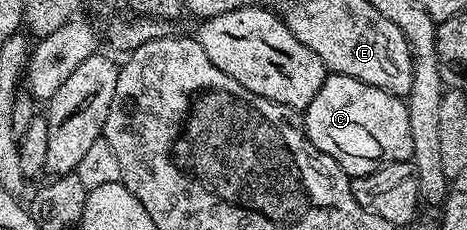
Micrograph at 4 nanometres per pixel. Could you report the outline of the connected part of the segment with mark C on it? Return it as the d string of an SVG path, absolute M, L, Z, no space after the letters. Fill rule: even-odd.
M327 73L320 92L306 105L304 125L312 144L332 156L351 176L370 174L389 162L409 162L414 156L412 124L408 124L405 101L352 76Z

